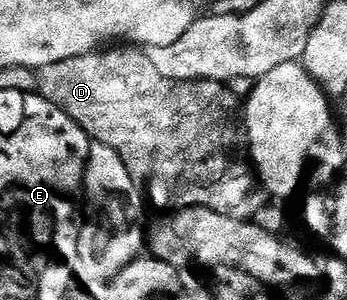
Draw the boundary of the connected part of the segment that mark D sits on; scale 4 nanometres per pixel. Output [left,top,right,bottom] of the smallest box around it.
[34,48,284,235]

